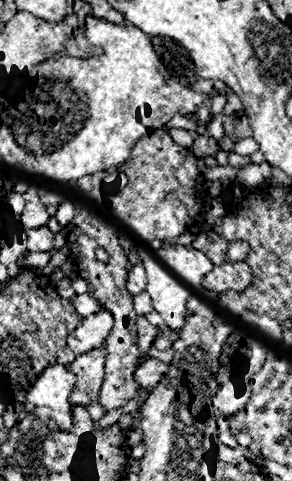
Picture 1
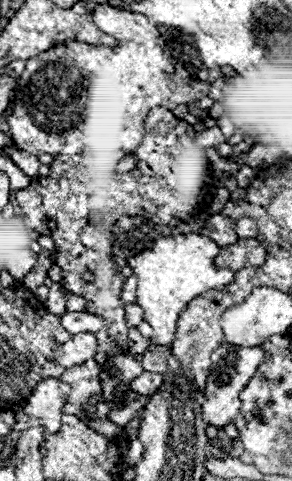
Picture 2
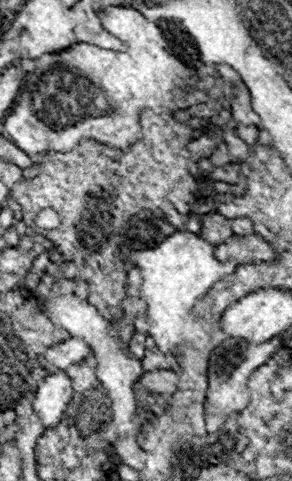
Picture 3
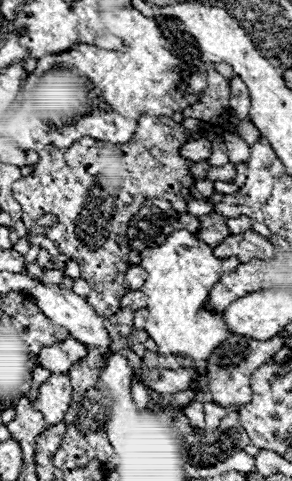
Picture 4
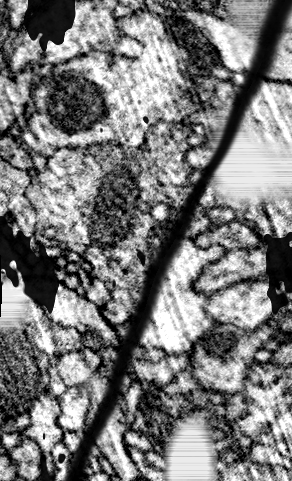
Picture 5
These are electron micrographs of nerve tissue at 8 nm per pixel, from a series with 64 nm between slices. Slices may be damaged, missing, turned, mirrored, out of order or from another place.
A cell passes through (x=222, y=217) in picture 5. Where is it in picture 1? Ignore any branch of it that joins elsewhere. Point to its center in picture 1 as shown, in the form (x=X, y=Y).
(x=235, y=251)

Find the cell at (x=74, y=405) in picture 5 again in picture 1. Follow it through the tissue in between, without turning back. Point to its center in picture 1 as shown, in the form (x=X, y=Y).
(x=54, y=389)

